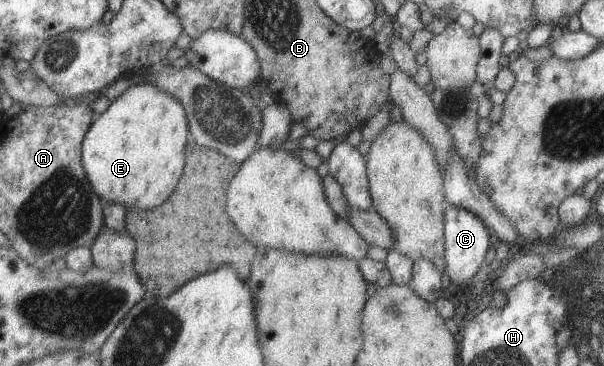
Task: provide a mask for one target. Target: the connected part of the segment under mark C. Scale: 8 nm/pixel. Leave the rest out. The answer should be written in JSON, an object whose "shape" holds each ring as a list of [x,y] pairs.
{"shape":[[[449,204],[444,208],[444,213],[446,262],[444,272],[450,277],[449,281],[458,287],[464,287],[478,273],[494,239],[485,223],[482,223],[472,212]]]}

